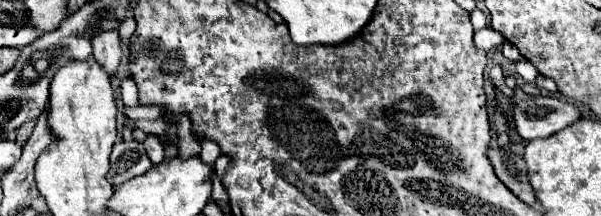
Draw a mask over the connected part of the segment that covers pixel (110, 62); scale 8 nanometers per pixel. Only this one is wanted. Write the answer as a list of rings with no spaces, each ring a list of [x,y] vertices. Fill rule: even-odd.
[[[99,31],[97,35],[91,37],[91,45],[93,45],[93,57],[97,59],[97,63],[101,63],[113,75],[121,59],[119,33],[117,31]]]

